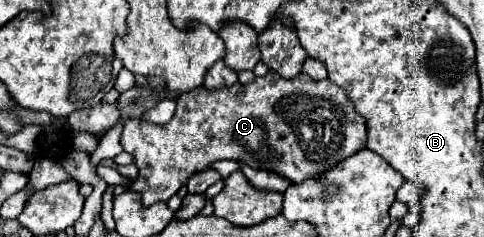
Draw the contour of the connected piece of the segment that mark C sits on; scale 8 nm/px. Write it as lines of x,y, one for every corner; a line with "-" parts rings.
269,70
263,78
255,78
249,84
235,82
233,86
221,90
197,86
191,92
179,94
177,112
171,122
159,126
145,120
129,120
123,124
119,142
123,150
133,156
135,166
139,168
139,176
129,188
141,192
143,204
151,206
155,202
167,202
183,184
187,184
193,172
197,174
207,170
217,160
241,160
253,168
277,172
289,182
299,184
307,178
315,178
317,174
333,168
347,156
365,148
367,126
365,118
355,112
355,106
347,98
345,90
335,86
329,78
313,80
307,74
299,74
297,78
285,80

